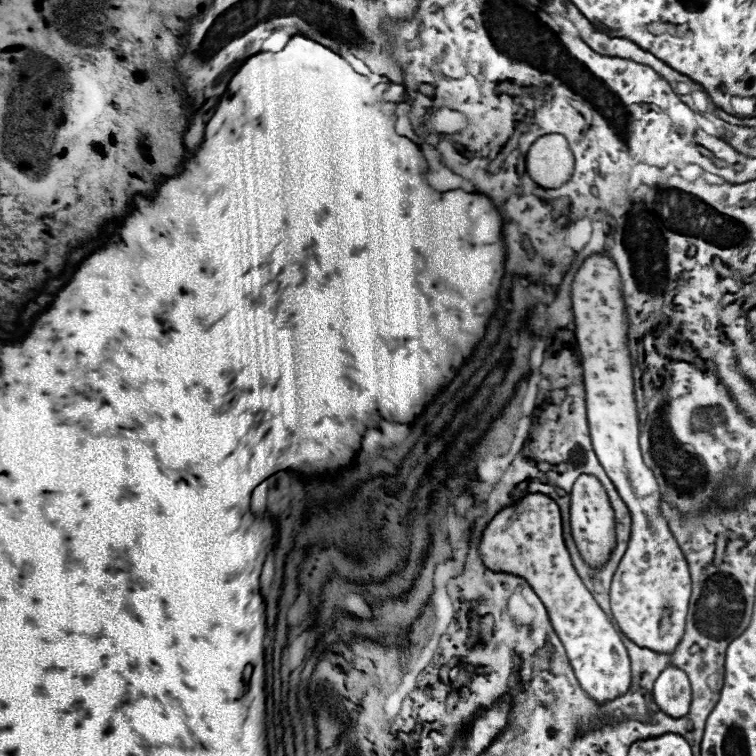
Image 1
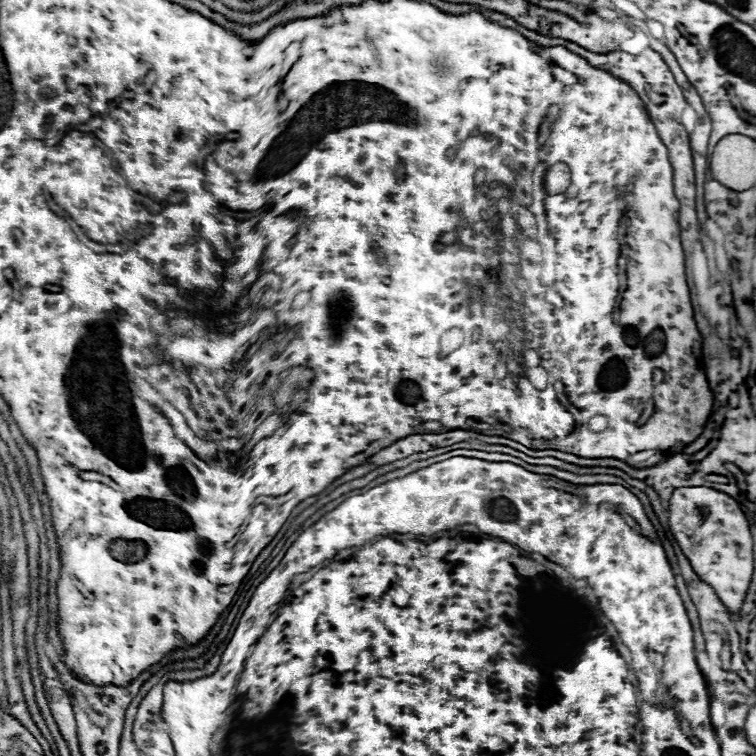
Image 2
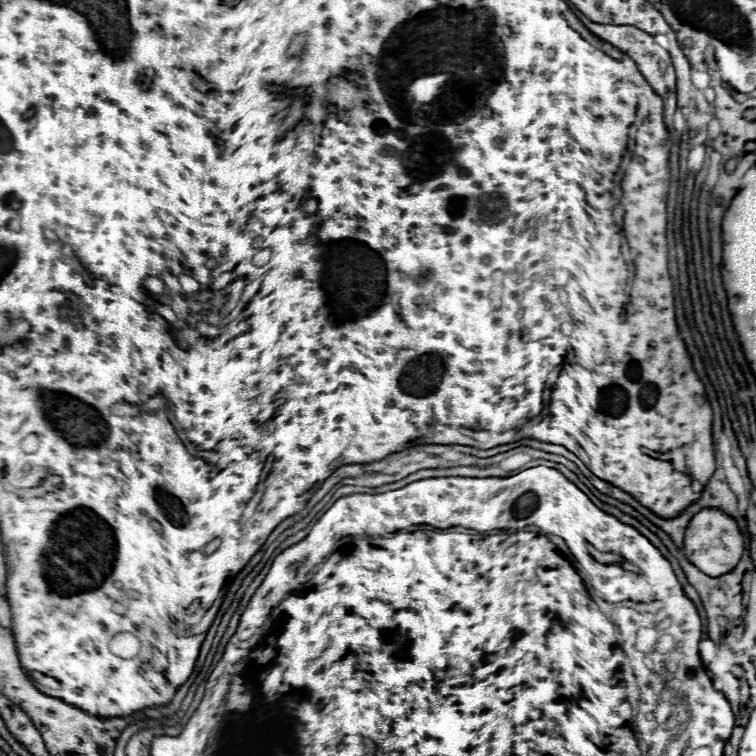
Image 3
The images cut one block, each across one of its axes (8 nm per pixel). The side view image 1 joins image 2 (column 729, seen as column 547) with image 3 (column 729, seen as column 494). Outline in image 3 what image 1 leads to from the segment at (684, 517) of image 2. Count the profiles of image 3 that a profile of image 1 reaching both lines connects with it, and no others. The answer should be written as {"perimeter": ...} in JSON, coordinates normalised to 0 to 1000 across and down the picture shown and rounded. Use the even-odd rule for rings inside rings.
{"perimeter":[[[929,672],[910,690],[905,706],[905,733],[934,762],[947,765],[966,757],[981,738],[981,730],[984,730],[984,712],[976,701],[976,693],[968,683],[963,683],[952,672]]]}

